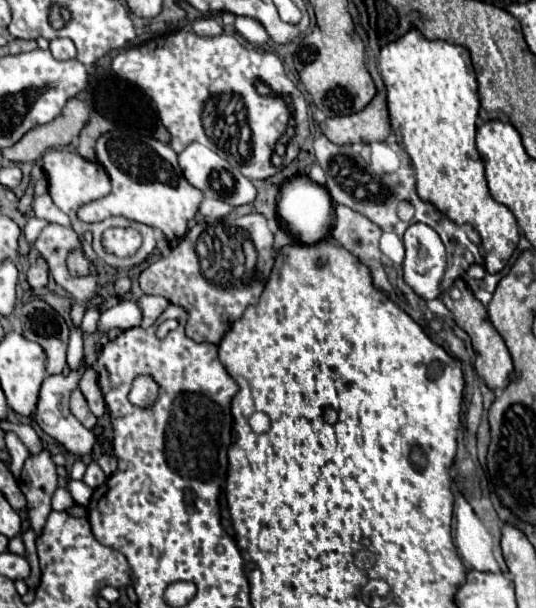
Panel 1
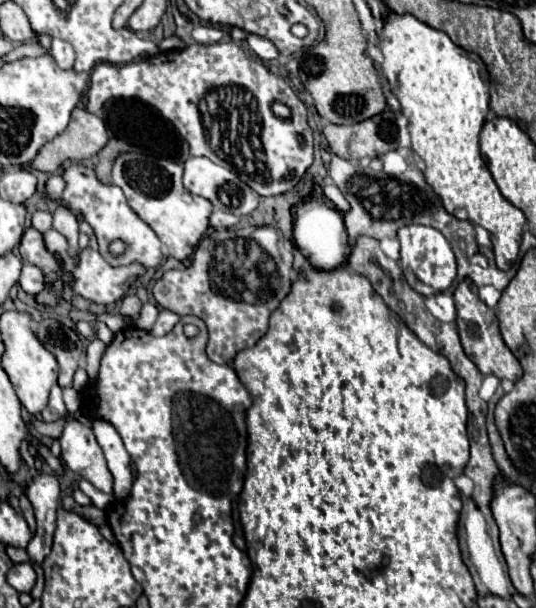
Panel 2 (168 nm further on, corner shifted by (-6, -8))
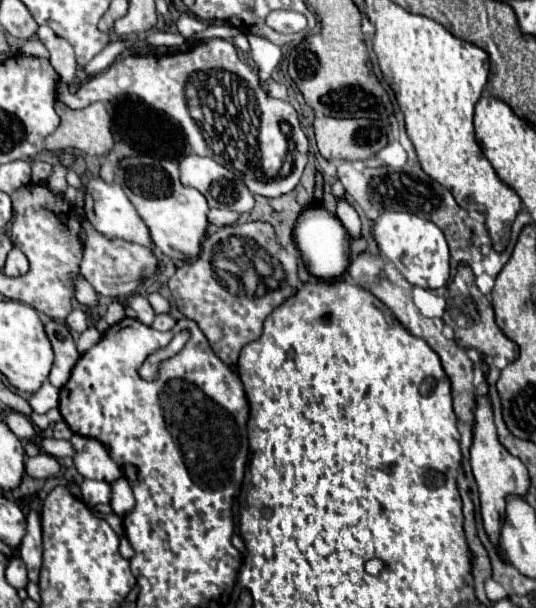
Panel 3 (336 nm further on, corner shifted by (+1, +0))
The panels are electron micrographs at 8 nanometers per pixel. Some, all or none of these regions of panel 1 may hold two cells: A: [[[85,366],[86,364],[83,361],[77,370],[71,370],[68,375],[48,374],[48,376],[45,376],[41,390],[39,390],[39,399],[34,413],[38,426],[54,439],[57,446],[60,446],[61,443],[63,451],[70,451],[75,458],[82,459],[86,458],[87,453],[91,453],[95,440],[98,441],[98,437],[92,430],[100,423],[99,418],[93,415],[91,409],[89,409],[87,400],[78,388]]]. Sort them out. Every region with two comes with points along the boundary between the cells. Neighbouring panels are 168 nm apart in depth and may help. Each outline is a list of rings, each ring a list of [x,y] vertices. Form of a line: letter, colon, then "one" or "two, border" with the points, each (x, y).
A: two, border (77, 388), (69, 395), (69, 410), (86, 428), (91, 430)

